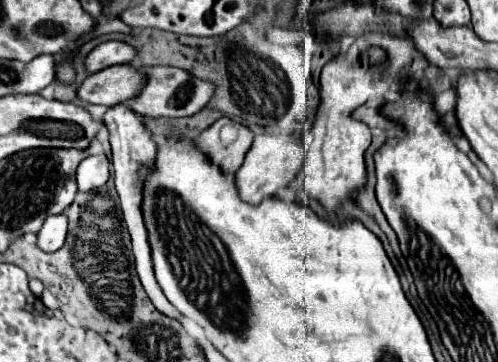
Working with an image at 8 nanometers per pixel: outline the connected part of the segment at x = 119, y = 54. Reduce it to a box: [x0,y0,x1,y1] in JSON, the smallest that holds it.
[85,41,133,73]

